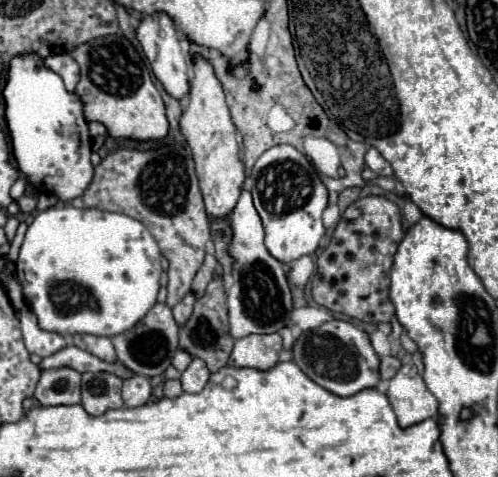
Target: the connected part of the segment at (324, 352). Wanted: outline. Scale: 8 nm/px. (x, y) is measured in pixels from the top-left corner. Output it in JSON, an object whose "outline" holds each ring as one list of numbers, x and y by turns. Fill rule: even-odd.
{"outline":[[329,321,321,327,303,333,293,345,293,361,301,371,323,389,339,397,355,395,363,389,377,387,379,383,379,357,365,331,351,325,349,321]]}

